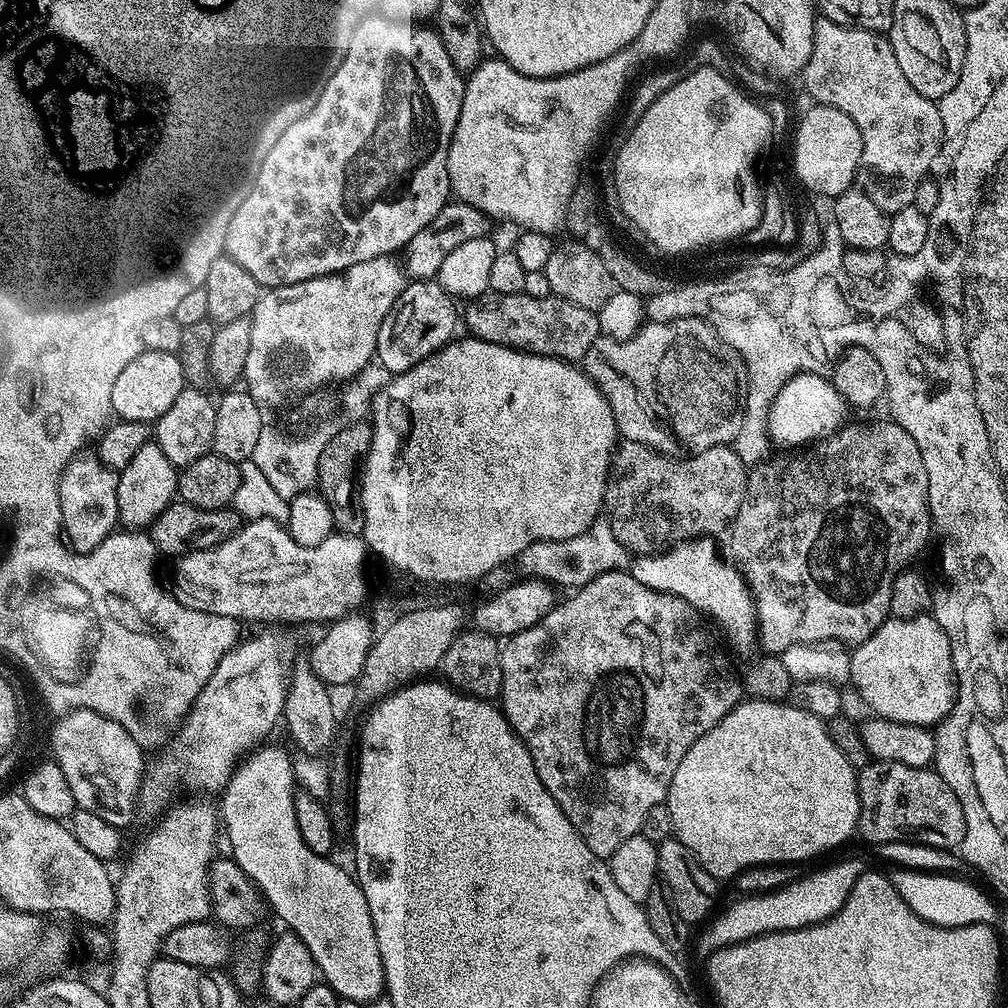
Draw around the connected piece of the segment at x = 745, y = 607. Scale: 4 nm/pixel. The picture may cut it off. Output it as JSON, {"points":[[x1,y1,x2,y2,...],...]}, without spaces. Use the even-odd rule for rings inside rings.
{"points":[[697,537,660,553,643,553,631,561,630,571,644,586,690,602,697,612,710,616,726,632,734,647,744,650,758,640,755,600,739,569,721,558,715,544,709,537]]}

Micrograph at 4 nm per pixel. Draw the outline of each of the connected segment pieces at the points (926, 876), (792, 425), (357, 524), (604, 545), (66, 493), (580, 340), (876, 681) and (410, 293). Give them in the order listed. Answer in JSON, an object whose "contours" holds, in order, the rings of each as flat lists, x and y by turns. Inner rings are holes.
{"contours":[[[899,867,889,873,889,880,902,900,924,921,945,928,960,928,962,925,982,924,995,927,1001,921,1001,911,989,896,966,880,952,874,921,871]],[[801,374,794,377,775,396,768,411,768,434,773,445,800,446,818,442,835,435,845,423,844,399,831,379,820,374]],[[361,418,338,427,334,438,326,442,322,454,318,458,318,478,316,488,323,496,326,506,330,506,333,529,342,534,363,537,364,511,360,509,358,495,358,473,361,471,364,457,368,455,372,445,372,425]],[[601,518,578,538,534,542,534,546,526,546,518,558,519,564,525,577,547,580,560,590,575,590,594,582,594,578,602,574,625,571,630,564,630,553,626,546,622,546,622,542,618,542,618,538,614,538,614,530,610,530,607,519]],[[99,459,71,460,60,479,60,522,62,536,73,552,86,553,103,544,117,531,119,475,100,463]],[[487,291,467,301,462,308,462,324,475,339,569,362,583,361,586,350,602,335,599,315,593,309,574,306,574,302,566,302,561,296,530,298,524,291,518,294]],[[935,615,914,618,892,616,870,638,851,649,850,684,875,715,907,724,935,726,956,705,956,671,952,665,950,638,938,626]],[[409,279,378,330,375,359,387,372,399,374,418,366,457,335,458,304,440,281]]]}

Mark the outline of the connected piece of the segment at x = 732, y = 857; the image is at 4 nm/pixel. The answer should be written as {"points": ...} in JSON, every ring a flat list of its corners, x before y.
{"points":[[751,698,741,699,740,703,714,726,714,730,706,730,690,750,686,750,686,758,678,762,678,770,674,770,674,782,670,782,668,799,666,801,670,818,672,819,672,830,675,839,680,840,698,858,698,862,717,881,725,882,731,876,752,868,755,864,792,864,795,860,808,860,811,856,820,856,831,848,847,842,857,831,860,823,860,795,856,785,857,769,846,762,846,757,838,751,838,746,828,733,828,725,819,720,814,714,806,714,806,710,798,710,787,702,770,702,769,700,753,700]]}

